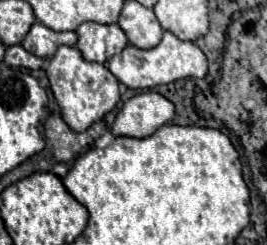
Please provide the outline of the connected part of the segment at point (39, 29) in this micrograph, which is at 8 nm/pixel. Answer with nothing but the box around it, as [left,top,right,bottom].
[21,22,77,58]

